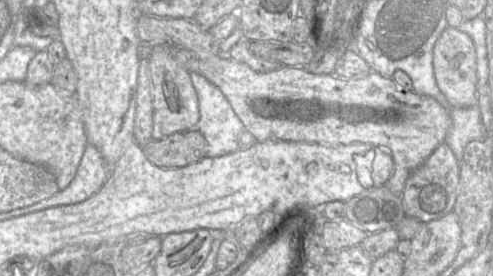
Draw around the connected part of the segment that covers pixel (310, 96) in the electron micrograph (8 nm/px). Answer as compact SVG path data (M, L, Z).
M173 47L173 56L189 73L202 75L221 90L242 122L244 130L251 133L257 142L277 140L320 145L348 145L359 142L387 150L393 158L394 169L385 185L398 195L402 194L410 174L445 141L451 125L448 110L434 98L418 95L414 91L404 91L393 78L383 77L374 71L366 76L350 79L334 74L312 74L304 67L281 66L277 70L260 73L229 56L201 59L196 53L182 47Z

